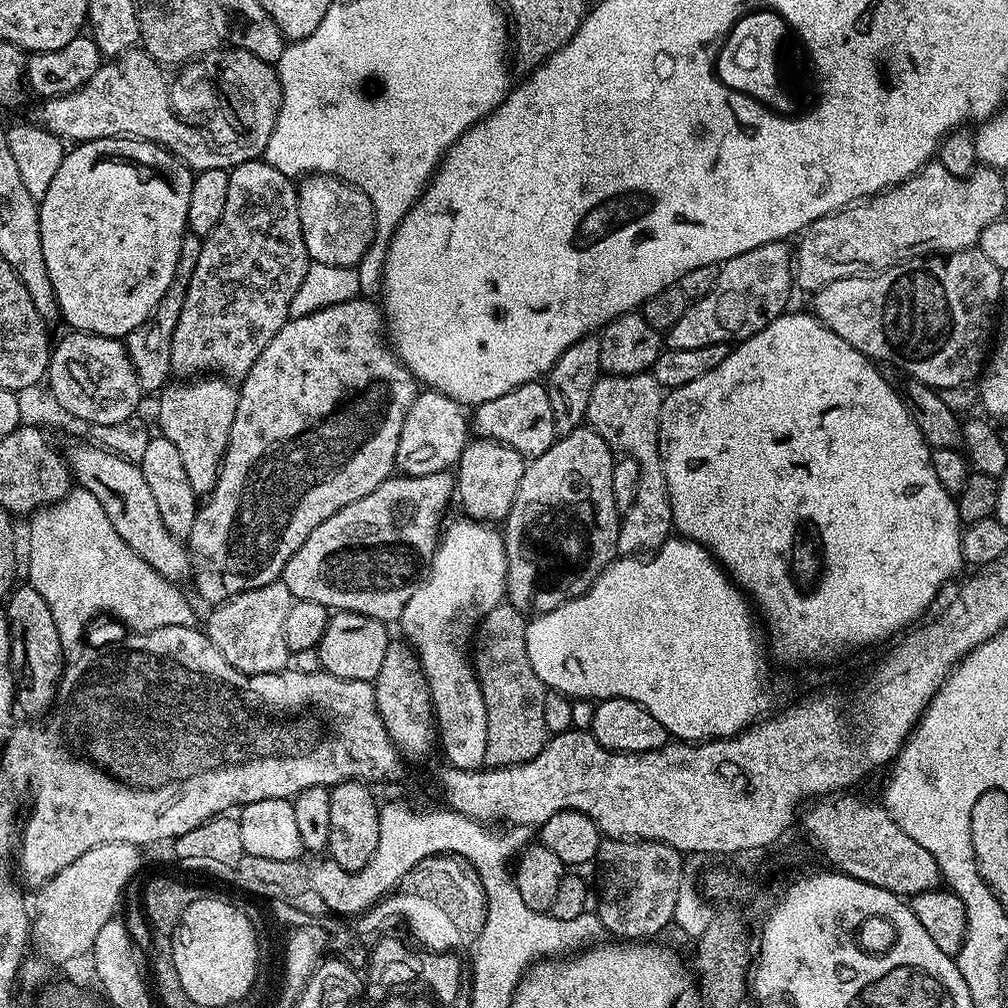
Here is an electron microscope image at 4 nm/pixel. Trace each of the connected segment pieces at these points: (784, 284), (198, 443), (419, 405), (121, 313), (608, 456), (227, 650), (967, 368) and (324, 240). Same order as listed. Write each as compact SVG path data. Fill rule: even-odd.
M779 240L766 242L766 246L754 246L754 250L746 250L746 254L738 254L719 265L710 294L691 301L686 314L682 314L682 318L668 329L667 347L674 350L695 350L698 346L731 345L733 342L749 340L770 326L770 322L784 315L792 292L794 293L793 245Z
M205 374L199 378L184 378L175 384L169 383L159 393L159 435L166 437L178 449L182 467L190 481L190 490L198 498L207 497L218 482L224 451L230 438L230 426L234 426L234 414L238 410L240 393L235 383L216 374Z
M421 391L406 414L406 422L402 422L396 468L405 476L425 476L455 469L462 450L470 443L470 420L464 412L462 405L446 394Z
M103 136L97 140L86 140L75 145L73 150L65 151L62 166L58 166L58 174L54 174L54 182L50 182L50 190L46 190L46 194L39 200L40 205L40 237L42 238L42 254L46 258L46 270L50 273L50 286L54 286L54 294L56 301L60 307L60 314L63 323L68 323L69 329L77 332L89 332L90 334L98 334L99 336L114 336L117 338L127 338L129 334L138 326L142 326L142 322L146 322L146 318L154 310L154 306L158 306L158 301L162 298L162 294L166 294L166 290L170 286L170 282L174 278L174 270L178 266L178 254L182 250L182 238L186 235L188 227L188 207L190 206L190 186L194 175L193 169L183 164L173 152L160 144L155 144L149 140L137 140L127 136Z
M581 426L563 433L550 446L550 450L546 450L546 454L533 456L525 463L522 482L518 482L518 494L514 494L508 516L502 521L508 563L504 583L507 603L525 614L554 610L567 600L581 596L617 559L622 512L616 509L612 456L614 450L604 441L602 434Z
M283 579L246 590L222 604L215 605L208 616L206 631L210 642L238 671L253 676L283 672L289 667L290 653L286 646L286 614L293 598Z
M979 247L968 248L965 252L954 252L945 255L943 259L917 258L908 260L905 264L895 264L893 268L887 268L885 272L835 280L811 297L812 305L810 305L810 308L827 328L834 330L834 334L838 334L838 338L850 342L850 346L854 346L854 350L858 350L861 354L867 356L869 360L873 362L885 360L886 363L893 364L896 368L901 368L904 371L901 373L907 374L911 379L926 382L931 388L937 390L948 387L962 387L967 380L976 380L985 367L986 357L989 355L990 345L994 340L994 325L998 320L996 307L1000 304L1000 291L1004 288L1004 280L1000 276L1003 276L1002 269L994 266L994 262L990 262L990 258L986 258L986 254L982 254Z
M313 174L299 181L296 189L298 194L298 218L302 222L302 238L306 242L309 261L325 264L334 270L340 268L355 269L360 259L370 250L372 241L376 239L376 211L370 198L361 188L339 180L336 176Z

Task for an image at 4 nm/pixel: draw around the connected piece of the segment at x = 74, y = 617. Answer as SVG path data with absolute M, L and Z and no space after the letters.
M85 488L71 489L56 504L37 509L29 520L26 580L46 600L62 648L74 646L86 618L102 608L118 612L137 628L146 628L148 622L151 629L152 626L170 622L184 624L189 628L197 625L196 614L187 598L177 590L179 587L173 581L162 578L144 558L140 558L122 541L122 536L114 529L114 524L106 516L102 504Z

